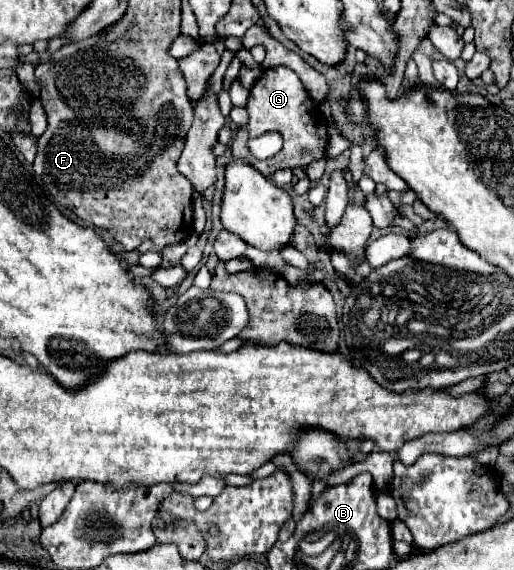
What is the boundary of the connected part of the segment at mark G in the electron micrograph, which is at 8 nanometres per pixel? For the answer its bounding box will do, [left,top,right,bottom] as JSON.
[232,66,328,176]

